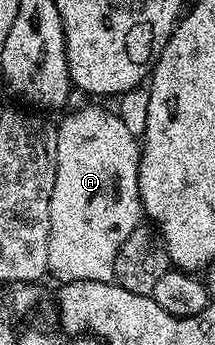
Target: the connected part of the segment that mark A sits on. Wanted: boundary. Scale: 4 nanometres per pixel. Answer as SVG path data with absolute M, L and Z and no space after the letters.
M84 106L81 110L72 110L56 126L56 139L58 140L58 156L56 157L56 175L54 176L54 192L50 196L50 256L48 257L48 269L51 277L60 278L61 283L81 282L82 280L94 280L95 282L111 282L116 277L114 272L114 260L118 256L118 248L134 228L142 224L144 206L140 203L138 192L138 168L140 167L141 143L132 135L132 130L116 114L103 110L100 106Z

